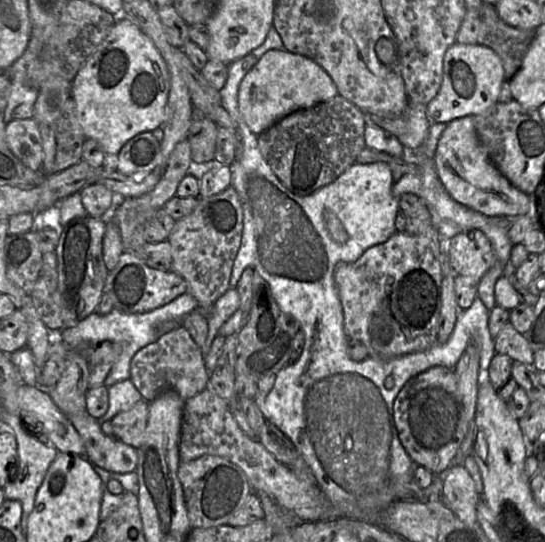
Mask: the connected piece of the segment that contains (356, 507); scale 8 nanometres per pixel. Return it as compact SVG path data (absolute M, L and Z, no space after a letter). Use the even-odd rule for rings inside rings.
M271 26L268 34L263 41L261 45L259 45L257 48L253 49L251 52L249 52L247 55L244 57L233 61L228 65L228 74L227 74L227 80L225 82L225 85L223 86L222 89L219 90L220 96L221 96L221 106L228 112L230 117L237 123L238 125L238 136L240 139L240 151L238 151L238 138L237 138L237 157L234 159L232 164L230 165L230 171L231 171L231 186L236 190L240 202L242 204L243 208L243 232L242 232L242 238L241 238L241 244L240 248L237 252L237 255L234 259L233 267L232 267L232 273L229 281L229 286L230 288L236 288L239 279L244 271L244 269L250 267L252 268L255 272L257 272L262 279L264 279L271 290L271 293L276 300L278 306L280 309L293 317L295 320L300 325L300 330L304 332L305 335L305 344L303 351L301 353L300 358L293 363L287 364L284 368L282 368L278 374L276 375L276 381L275 384L272 388L272 390L268 393L268 395L263 399L261 402L261 411L265 415L265 417L272 423L274 424L281 432L283 432L293 443L299 454L302 456L304 459L305 463L308 465L310 468L313 476L315 477L315 480L321 490L324 492L326 497L330 500L330 502L334 505L336 509L339 510L341 516L345 515L346 513L350 513L352 511L363 511L363 512L380 512L384 510L386 507L388 507L390 504L392 504L395 501L395 495L394 495L394 485L398 481L398 483L408 483L413 480L413 472L416 468L416 464L412 461L412 459L409 457L407 452L405 451L404 447L402 446L399 437L398 437L398 432L394 423L394 417L393 417L393 404L394 401L402 389L402 387L413 377L416 375L430 369L433 367L437 366L442 366L446 367L449 369L454 369L454 367L457 365L459 359L461 358L462 354L465 352L467 346L469 344L476 344L479 350L479 372L481 377L487 378L487 371L489 368L489 365L491 363L491 360L493 356L496 354L495 349L494 349L494 341L492 337L490 336L489 329L488 329L488 320L489 320L489 313L490 311L497 306L496 301L495 301L495 296L494 296L494 289L495 289L495 284L497 280L503 276L503 272L505 267L510 264L510 254L511 250L513 247L513 244L508 236L508 227L500 227L497 224L492 222L491 217L494 216L486 216L480 212L477 212L467 206L464 206L463 204L457 202L454 200L446 188L444 187L443 183L441 182L436 166L435 166L435 152L437 148L437 144L439 142L439 139L441 137L441 134L443 131L446 129L448 123L432 123L429 129L429 134L424 142L424 144L419 148L419 150L416 150L413 154L410 154L406 151L406 148L404 145L399 141L399 139L392 135L391 133L385 131L381 127L369 123L368 118L367 118L367 125L365 128L365 143L367 148L371 148L377 151L385 152L389 154L390 156L397 157L400 159L403 159L405 162L413 162L415 163L418 168L419 168L419 176L415 175L403 175L399 180L394 180L392 170L390 168L390 165L386 162L378 161L378 162L373 162L373 163L355 163L351 167L349 167L345 172L343 172L335 181L332 183L323 186L316 191L314 191L312 194L307 195L307 196L299 196L291 192L289 189L287 189L284 184L280 181L280 179L275 175L271 167L268 165L266 160L261 154L261 151L258 147L258 138L256 134L254 134L248 125L246 124L245 120L243 119L239 107L238 107L238 89L239 85L242 81L242 79L245 77L245 75L252 69L252 67L259 61L259 59L262 57L264 53L266 53L268 50L282 50L284 49L284 45L282 42L282 39L277 32L277 30ZM404 193L414 193L415 195L419 196L426 204L427 206L436 212L439 217L442 219L440 223L438 224L437 230L444 242L449 241L452 237L457 235L458 233L464 231L464 230L470 230L470 229L478 229L481 230L487 238L490 240L494 255L495 255L495 263L493 266L485 273L485 275L481 278L480 282L477 285L477 297L473 301L473 304L471 305L470 308L460 311L453 329L453 332L448 339L448 341L445 344L437 344L435 343L433 346L431 346L429 349L422 351L422 352L417 352L417 353L411 353L411 354L406 354L403 356L399 357L394 357L388 360L379 360L376 358L372 357L367 357L363 361L356 362L352 360L349 355L348 355L348 337L346 336L344 332L344 315L343 315L343 309L342 309L342 304L337 292L337 288L335 285L335 280L334 280L334 272L338 264L340 263L353 263L357 261L363 253L370 247L374 245L378 245L381 243L384 243L387 241L395 232L397 232L396 226L395 226L395 218L400 210L399 208L399 201L398 198L404 194ZM325 211L332 211L335 213L335 215L338 217L340 222L342 223L344 230L347 233L347 240L345 243L337 243L335 242L330 234L329 231L326 228L325 225L325 220L324 220L324 212Z

